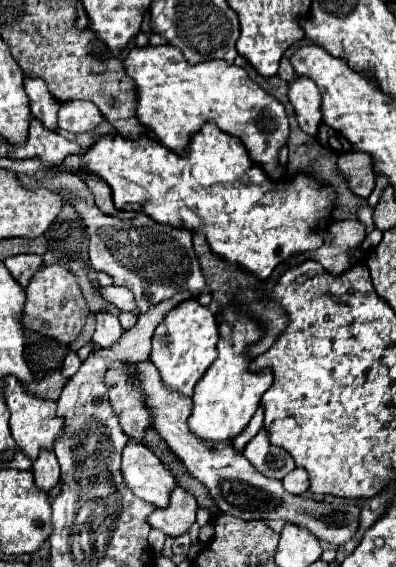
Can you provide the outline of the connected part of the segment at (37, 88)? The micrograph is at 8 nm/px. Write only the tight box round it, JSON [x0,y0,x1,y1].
[25,77,61,131]

